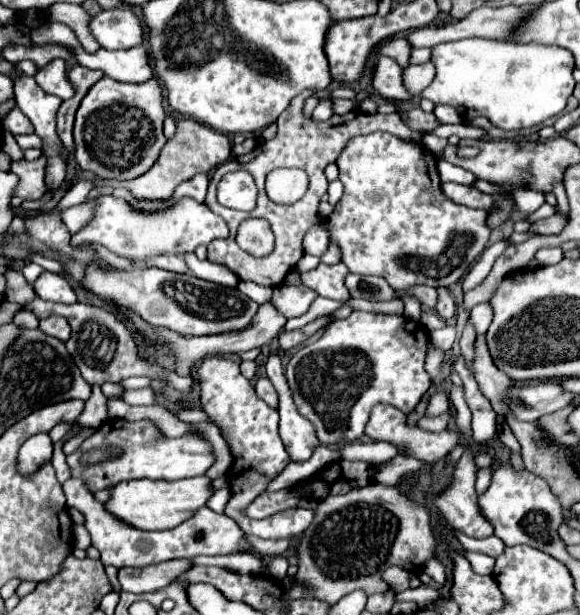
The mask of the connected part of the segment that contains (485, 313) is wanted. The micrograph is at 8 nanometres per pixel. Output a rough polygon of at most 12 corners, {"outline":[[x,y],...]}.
{"outline":[[491,303],[475,305],[469,313],[477,335],[485,333],[493,319]]}

